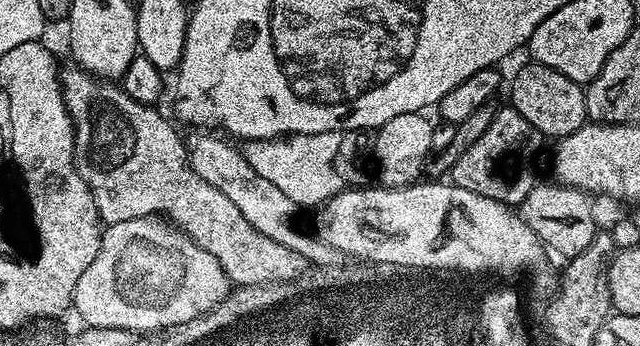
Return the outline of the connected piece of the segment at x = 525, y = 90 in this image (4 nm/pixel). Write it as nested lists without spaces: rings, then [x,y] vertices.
[[[529,61],[526,64],[526,67],[518,69],[509,87],[508,102],[526,119],[527,125],[531,125],[538,136],[546,135],[552,141],[560,141],[585,126],[585,87],[542,63]]]

